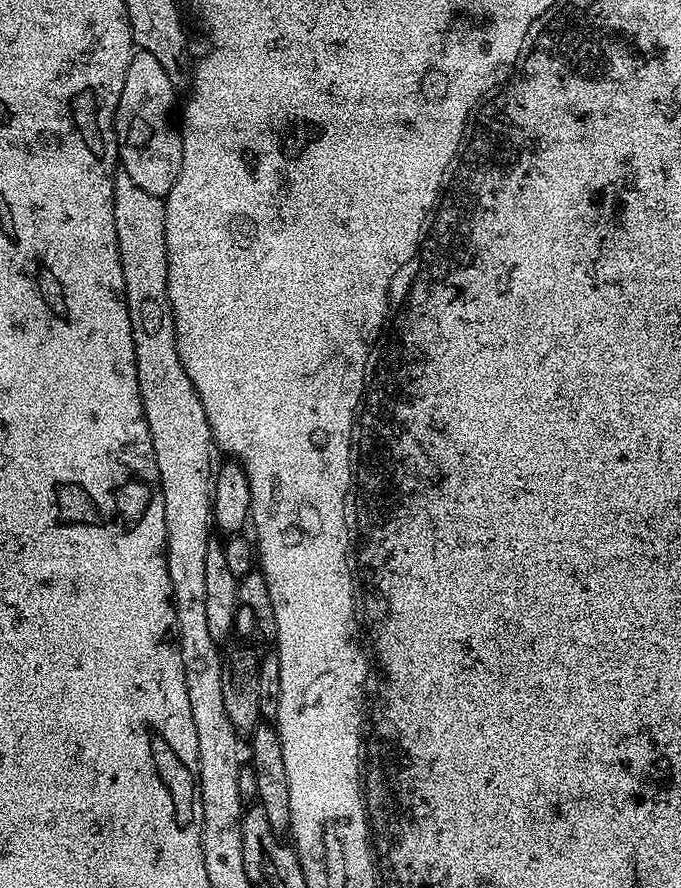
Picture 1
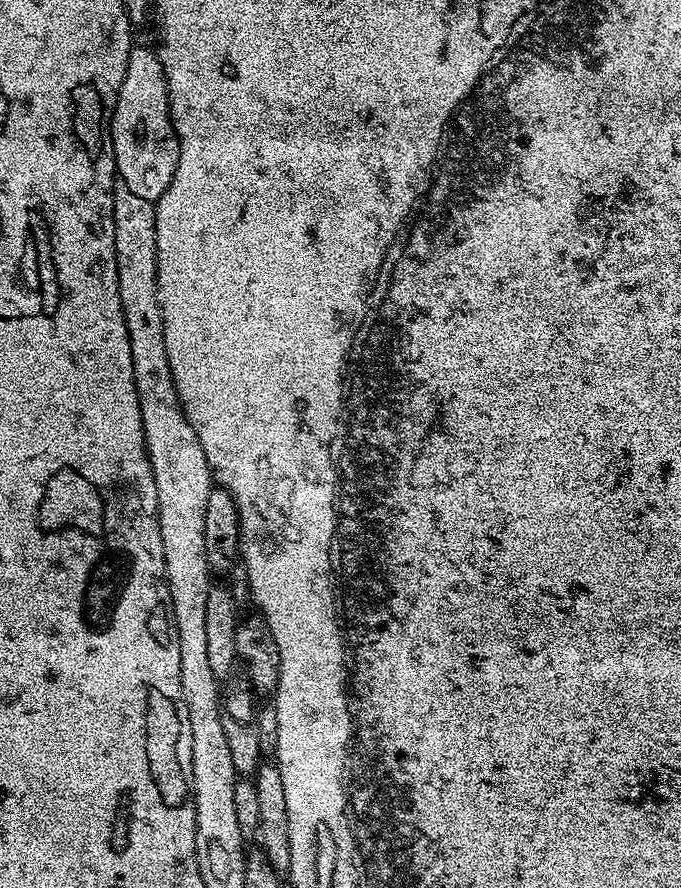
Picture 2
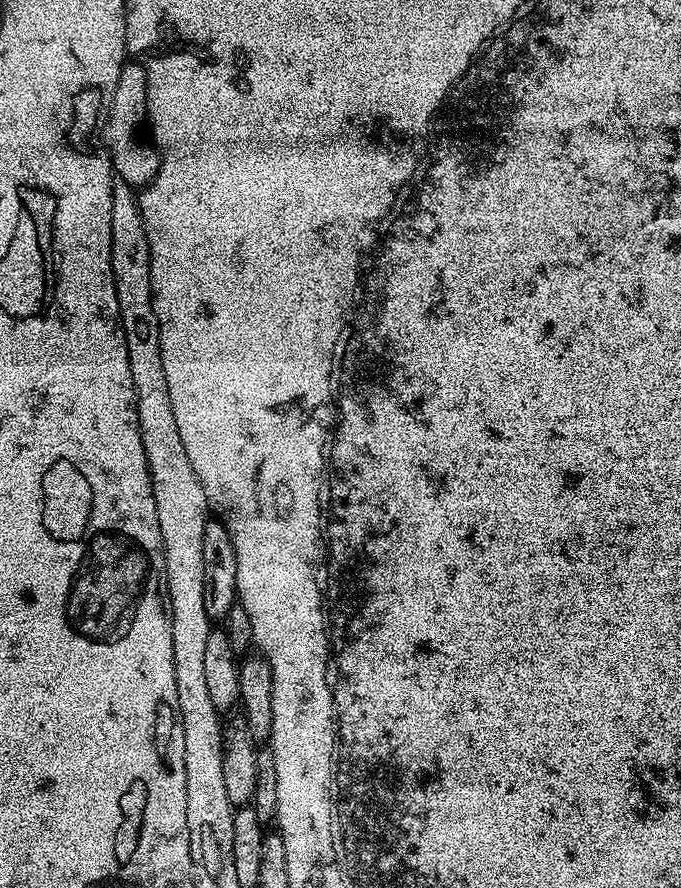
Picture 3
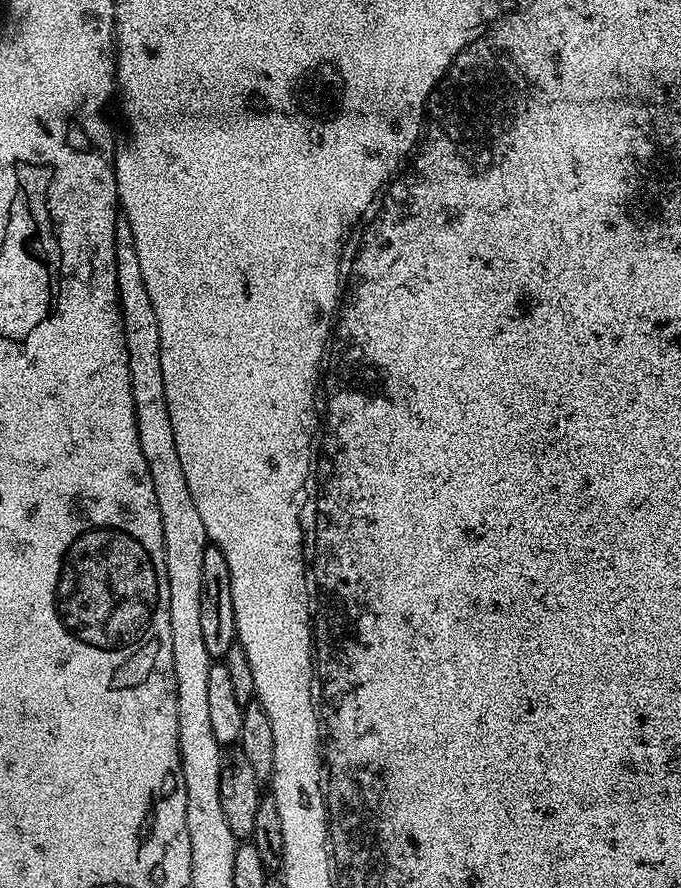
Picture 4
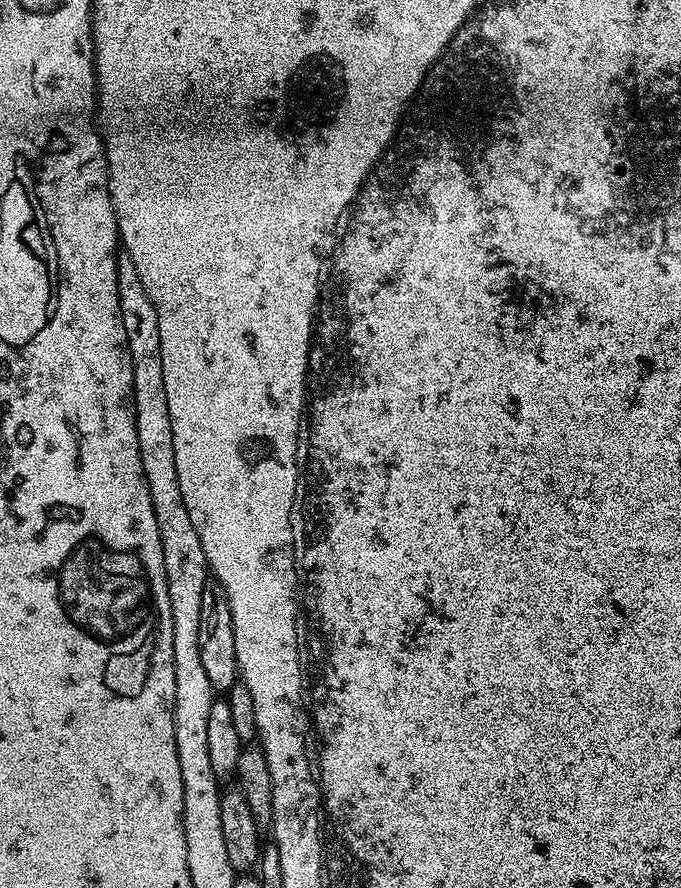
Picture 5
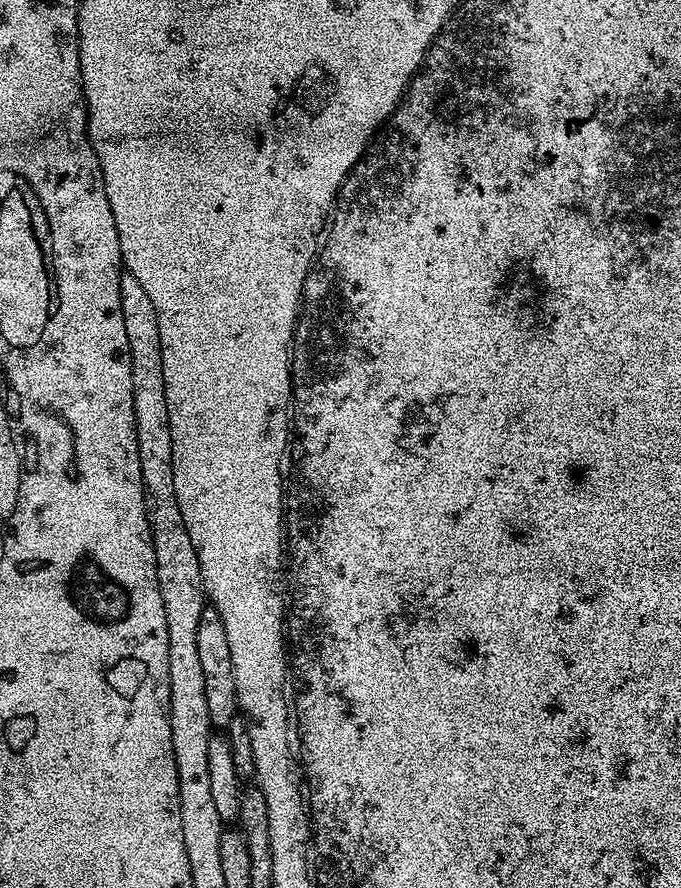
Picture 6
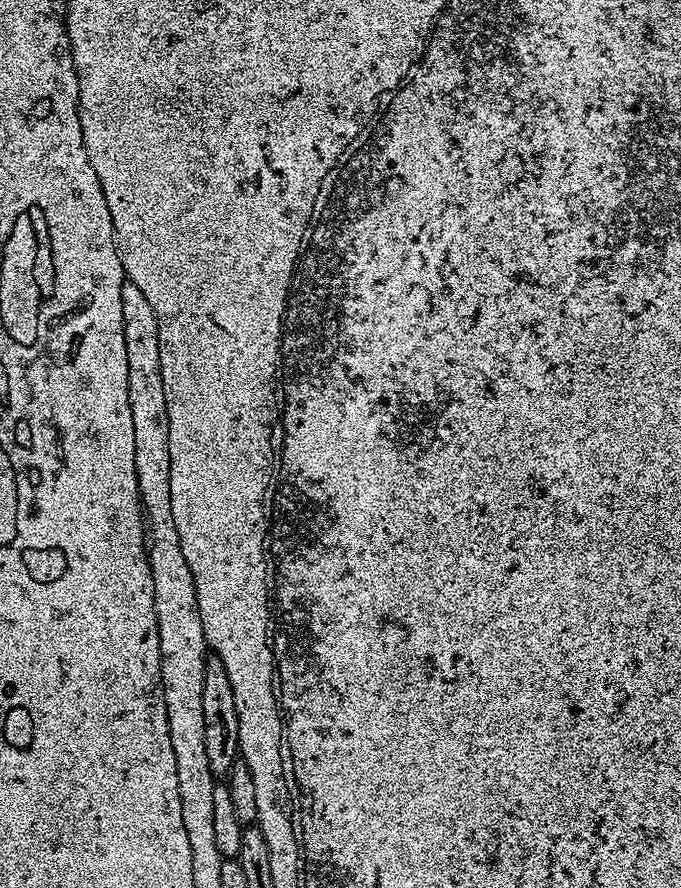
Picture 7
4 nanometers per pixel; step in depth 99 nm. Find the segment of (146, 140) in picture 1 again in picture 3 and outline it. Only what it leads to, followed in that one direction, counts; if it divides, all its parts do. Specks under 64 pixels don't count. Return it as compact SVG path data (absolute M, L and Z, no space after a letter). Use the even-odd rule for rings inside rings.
M133 60L125 61L122 73L118 76L114 98L106 112L106 119L101 127L104 145L109 151L115 175L133 188L144 188L152 183L160 169L160 156L155 147L149 142L138 138L147 119L148 103L146 102L145 70Z

